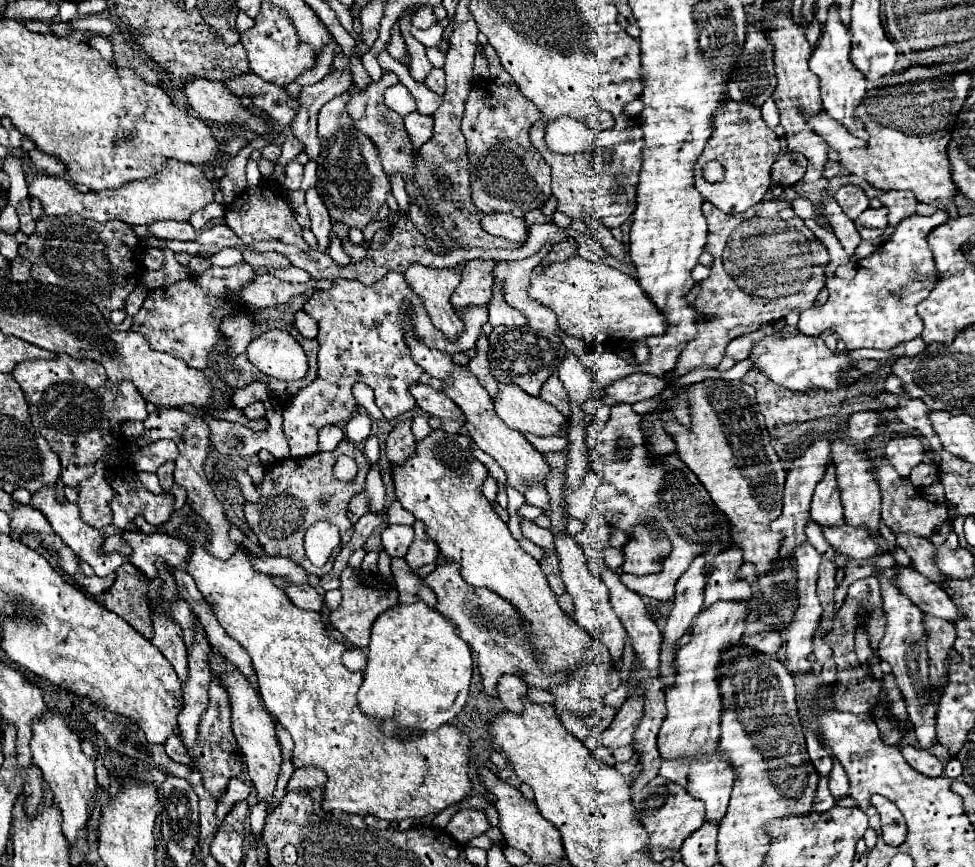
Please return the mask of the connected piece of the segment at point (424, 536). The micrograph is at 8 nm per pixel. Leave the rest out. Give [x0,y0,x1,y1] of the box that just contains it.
[405,520,439,568]

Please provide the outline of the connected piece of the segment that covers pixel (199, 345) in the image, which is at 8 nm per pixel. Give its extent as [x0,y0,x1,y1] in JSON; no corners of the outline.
[131,262,263,370]

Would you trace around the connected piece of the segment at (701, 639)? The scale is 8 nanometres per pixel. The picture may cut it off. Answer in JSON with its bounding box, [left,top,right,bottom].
[657,602,749,758]

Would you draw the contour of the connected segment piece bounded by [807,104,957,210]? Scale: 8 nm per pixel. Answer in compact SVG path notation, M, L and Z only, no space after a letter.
M861 104L857 108L859 122L865 124L865 132L869 134L869 142L855 138L843 124L829 118L827 112L819 112L815 116L807 118L807 126L811 126L813 132L817 132L829 148L839 152L839 163L828 161L825 165L823 176L831 179L840 172L840 164L847 168L851 174L861 176L865 182L869 182L875 188L881 190L911 190L919 202L947 208L951 204L951 198L957 192L957 186L951 180L951 168L945 154L945 148L949 144L949 132L933 132L933 134L907 134L897 130L895 126L885 126L881 118L875 118L867 112L867 108Z

